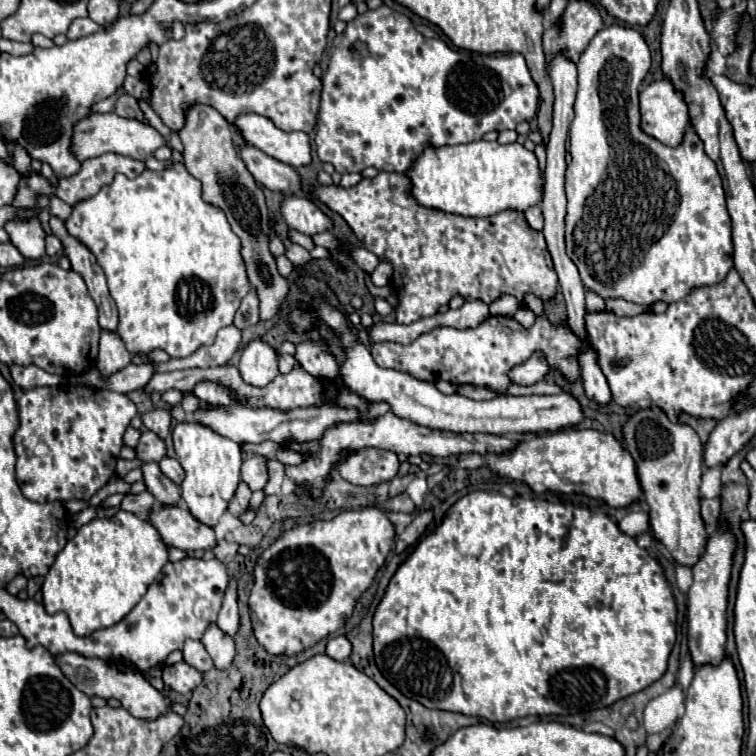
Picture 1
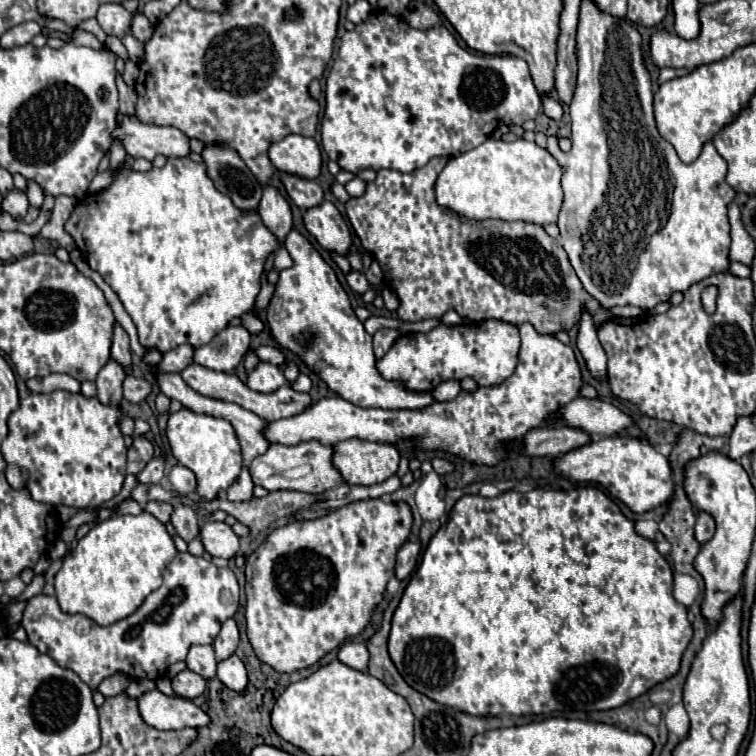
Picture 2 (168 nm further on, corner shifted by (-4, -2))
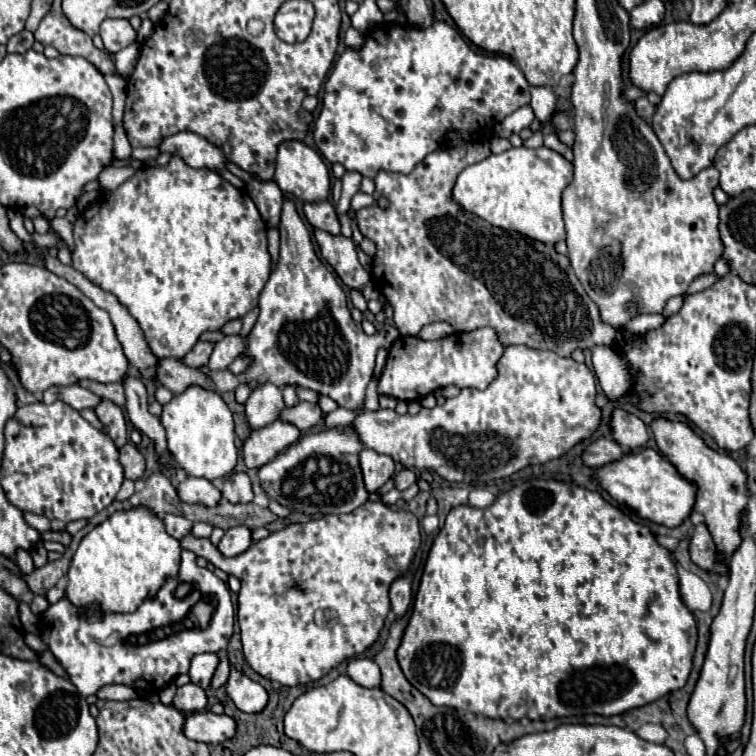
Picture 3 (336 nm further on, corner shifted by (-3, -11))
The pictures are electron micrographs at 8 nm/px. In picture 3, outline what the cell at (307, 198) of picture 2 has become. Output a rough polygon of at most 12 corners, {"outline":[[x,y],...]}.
{"outline":[[327,200],[305,202],[307,222],[329,234],[341,232],[337,212]]}

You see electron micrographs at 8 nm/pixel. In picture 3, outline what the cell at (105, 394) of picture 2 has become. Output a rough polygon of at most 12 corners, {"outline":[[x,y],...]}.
{"outline":[[111,400],[95,408],[117,448],[127,444],[123,410]]}

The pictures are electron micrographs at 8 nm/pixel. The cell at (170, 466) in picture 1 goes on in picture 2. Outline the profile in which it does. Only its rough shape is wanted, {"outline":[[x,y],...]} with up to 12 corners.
{"outline":[[184,465],[168,473],[172,489],[180,495],[196,491],[196,475]]}

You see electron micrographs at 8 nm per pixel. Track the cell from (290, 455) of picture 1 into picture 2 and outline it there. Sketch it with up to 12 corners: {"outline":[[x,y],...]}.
{"outline":[[348,439],[334,465],[348,485],[376,485],[398,469],[394,445]]}

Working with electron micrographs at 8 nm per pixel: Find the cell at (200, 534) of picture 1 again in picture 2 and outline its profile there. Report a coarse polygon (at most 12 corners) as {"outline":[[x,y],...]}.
{"outline":[[206,523],[200,539],[212,557],[232,559],[240,537],[226,523]]}

